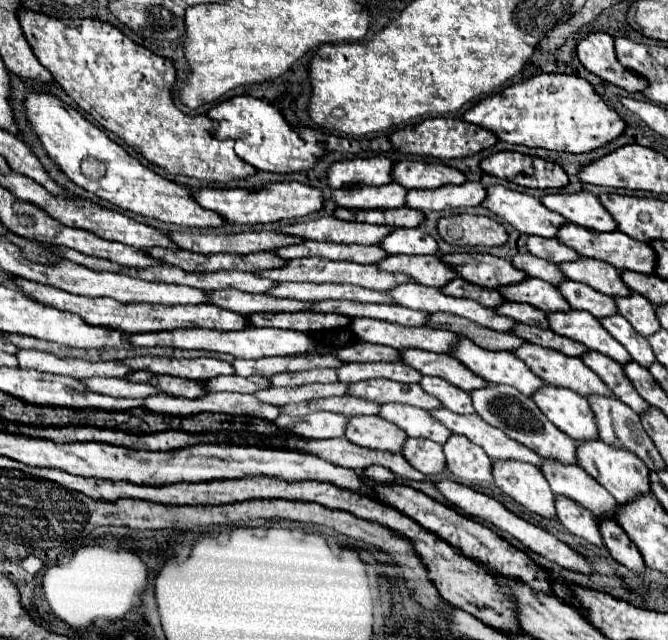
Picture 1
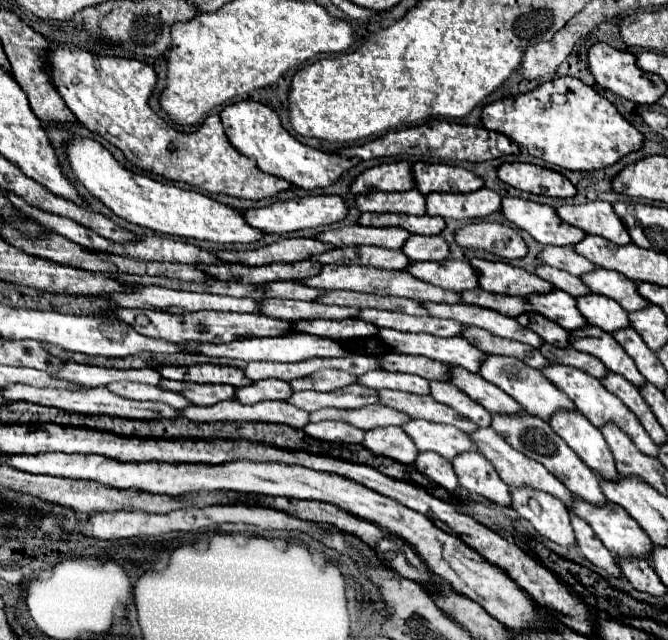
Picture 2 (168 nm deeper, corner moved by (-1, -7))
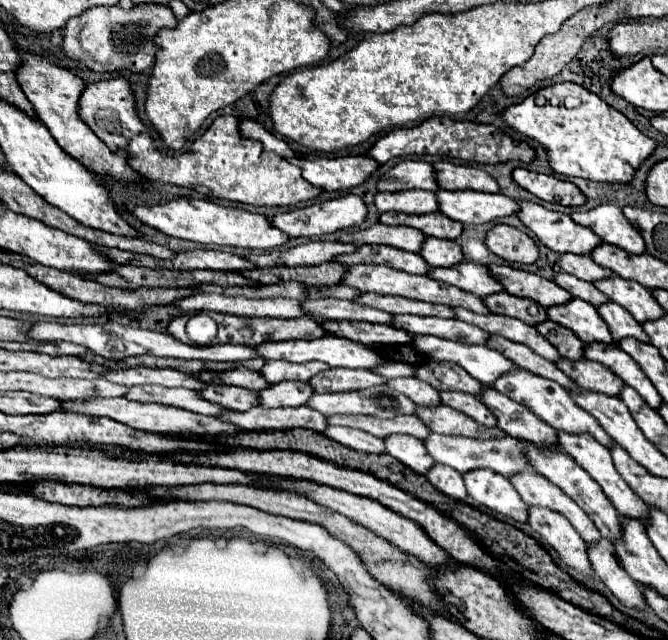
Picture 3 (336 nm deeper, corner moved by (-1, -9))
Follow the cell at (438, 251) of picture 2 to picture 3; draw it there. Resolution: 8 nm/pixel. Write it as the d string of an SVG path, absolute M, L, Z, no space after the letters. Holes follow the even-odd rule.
M427 238L423 250L419 252L429 266L455 266L463 260L461 246L455 240L441 240L441 238Z

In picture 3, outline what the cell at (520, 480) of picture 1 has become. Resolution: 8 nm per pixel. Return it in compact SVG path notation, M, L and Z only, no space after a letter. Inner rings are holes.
M529 508L529 526L549 542L549 546L559 554L559 558L567 566L579 570L585 576L595 574L587 558L585 542L571 528L565 516L557 512L549 512L547 508Z

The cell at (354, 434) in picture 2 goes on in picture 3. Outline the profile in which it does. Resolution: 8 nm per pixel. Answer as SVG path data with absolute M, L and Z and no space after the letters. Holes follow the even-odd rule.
M329 426L329 432L325 432L325 436L329 436L331 440L337 440L339 444L357 450L357 452L365 452L365 454L385 454L385 444L381 438L363 432L363 430L355 430L355 428L343 428L343 426Z

